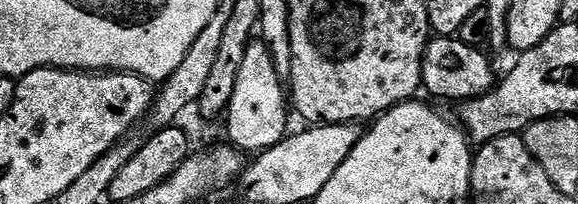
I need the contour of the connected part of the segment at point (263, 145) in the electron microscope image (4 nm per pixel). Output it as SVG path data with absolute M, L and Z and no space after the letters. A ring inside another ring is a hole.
M260 41L251 42L248 53L244 53L240 73L236 76L236 89L224 116L226 131L230 134L229 142L243 153L261 153L276 146L288 134L286 107L288 111L288 95L283 82L276 77L268 49Z

